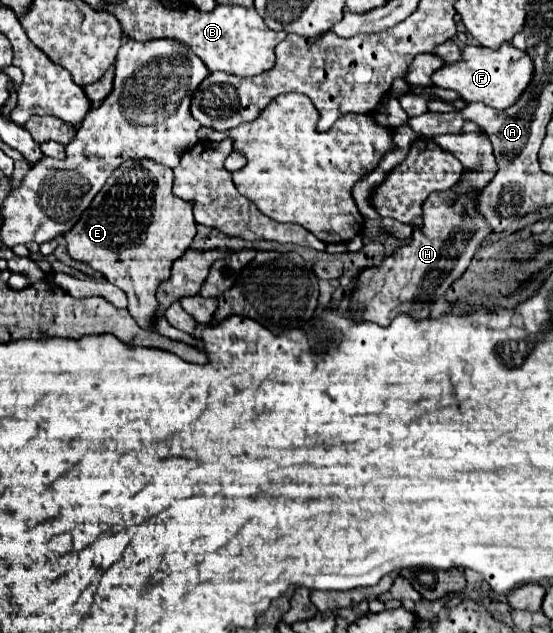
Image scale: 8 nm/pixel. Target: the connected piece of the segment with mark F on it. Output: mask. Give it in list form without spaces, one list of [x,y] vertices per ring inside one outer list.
[[[512,44],[500,46],[500,50],[490,50],[484,46],[466,46],[462,52],[462,60],[456,64],[442,66],[432,80],[436,86],[450,88],[460,92],[466,102],[484,102],[490,108],[506,110],[510,108],[528,88],[534,76],[534,62],[528,52],[512,48]]]

